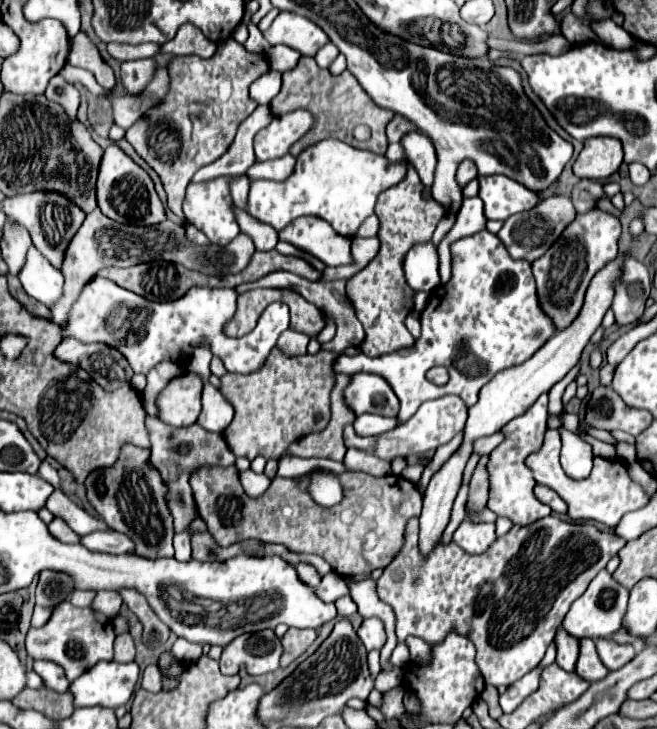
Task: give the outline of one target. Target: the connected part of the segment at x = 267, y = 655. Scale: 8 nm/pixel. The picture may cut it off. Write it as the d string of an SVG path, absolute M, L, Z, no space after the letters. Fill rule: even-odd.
M264 629L254 635L240 635L220 657L220 671L224 675L238 675L242 667L250 675L264 675L280 669L282 657L282 641L276 637L274 631Z

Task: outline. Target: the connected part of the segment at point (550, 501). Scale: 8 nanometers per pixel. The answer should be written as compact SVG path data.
M536 485L534 487L534 495L538 497L538 501L542 501L542 503L546 503L546 505L550 505L552 507L552 511L556 511L556 513L566 513L566 503L560 499L560 495L556 493L556 491L552 491L552 489L548 489L548 487L542 487L542 485Z

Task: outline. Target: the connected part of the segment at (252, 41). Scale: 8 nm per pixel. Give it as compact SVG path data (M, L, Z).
M245 11L242 22L244 22L249 30L249 37L244 43L247 51L252 53L268 53L271 45L264 39L263 34L257 25L254 25L251 20L251 13Z

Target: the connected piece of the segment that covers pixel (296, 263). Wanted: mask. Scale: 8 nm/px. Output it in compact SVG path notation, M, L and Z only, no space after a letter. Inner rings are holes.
M276 249L272 251L256 251L248 263L248 267L238 273L238 275L228 275L224 277L222 281L226 281L226 285L230 287L236 287L240 283L246 283L246 281L256 281L272 271L294 271L296 275L300 277L306 277L310 281L316 281L320 277L320 271L316 271L312 265L308 265L304 259L298 259L298 257L286 257L286 255L280 255Z

